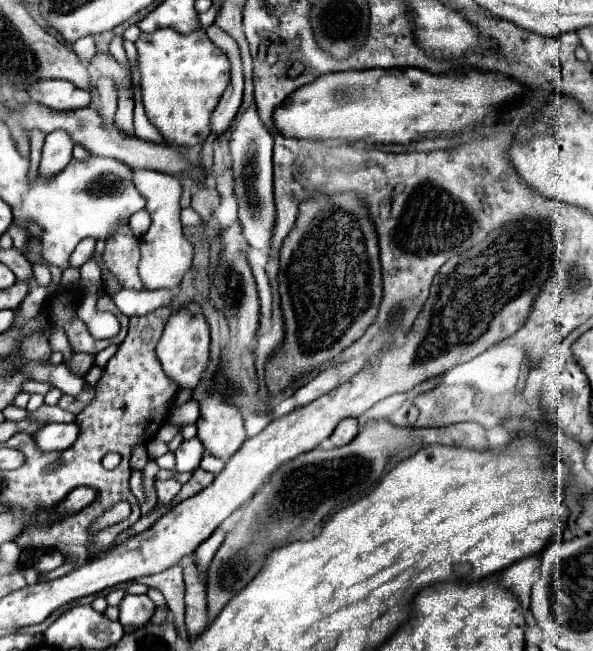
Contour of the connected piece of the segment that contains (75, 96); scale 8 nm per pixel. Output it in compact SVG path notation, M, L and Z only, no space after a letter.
M38 80L36 84L28 86L28 94L34 102L56 110L76 110L84 108L92 102L90 92L80 90L78 86L70 84L68 80Z

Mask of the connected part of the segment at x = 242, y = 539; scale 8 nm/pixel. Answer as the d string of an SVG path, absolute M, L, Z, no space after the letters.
M386 420L368 422L360 434L346 446L334 450L314 448L294 460L284 462L278 472L264 482L248 504L244 504L242 518L226 534L208 568L208 612L216 618L226 602L236 596L264 566L264 560L272 550L302 540L306 532L312 532L330 512L356 496L368 492L380 478L386 462L402 448L422 448L430 444L458 446L468 450L490 450L486 430L476 422L462 422L444 428L398 428Z

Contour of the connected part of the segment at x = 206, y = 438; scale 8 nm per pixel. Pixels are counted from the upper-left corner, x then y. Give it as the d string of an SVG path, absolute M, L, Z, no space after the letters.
M218 394L200 402L200 418L196 424L206 452L222 460L228 460L234 452L238 452L246 440L242 414Z

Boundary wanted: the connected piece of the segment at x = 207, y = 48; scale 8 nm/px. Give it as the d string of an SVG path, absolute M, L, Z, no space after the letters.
M162 28L152 34L140 34L140 38L134 44L138 50L142 104L150 124L158 128L168 146L192 148L196 144L202 144L210 134L210 116L230 80L228 58L224 58L224 54L208 40L204 30L192 34L178 34L170 28Z

